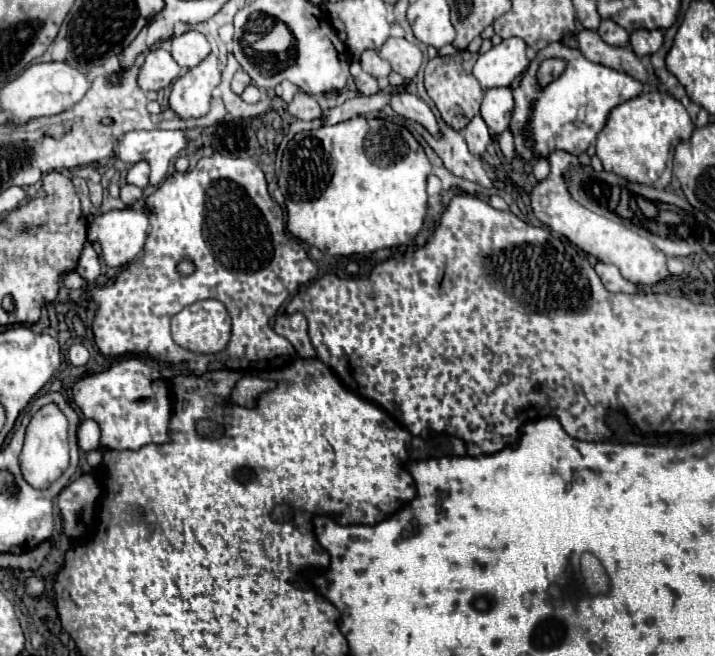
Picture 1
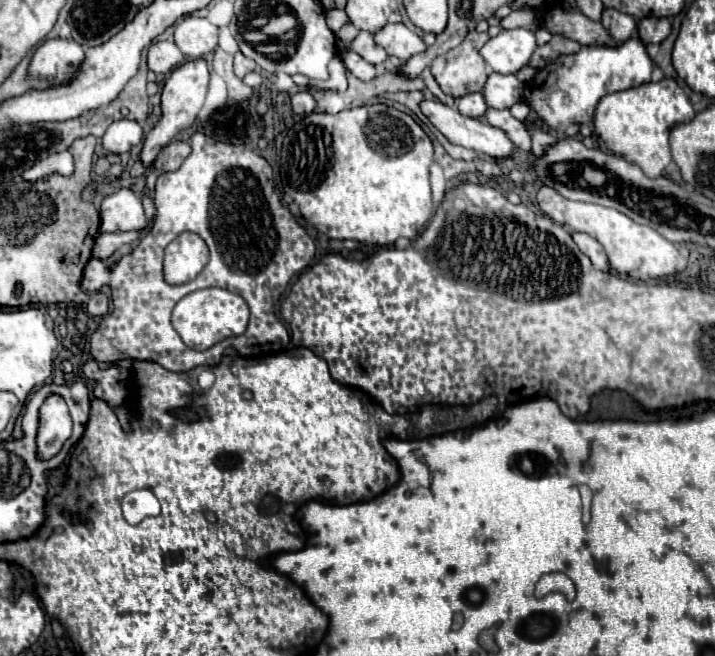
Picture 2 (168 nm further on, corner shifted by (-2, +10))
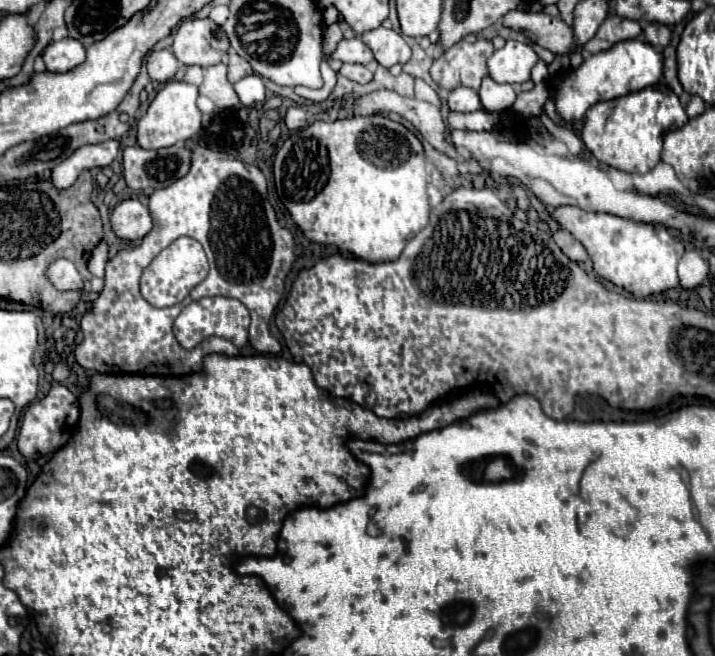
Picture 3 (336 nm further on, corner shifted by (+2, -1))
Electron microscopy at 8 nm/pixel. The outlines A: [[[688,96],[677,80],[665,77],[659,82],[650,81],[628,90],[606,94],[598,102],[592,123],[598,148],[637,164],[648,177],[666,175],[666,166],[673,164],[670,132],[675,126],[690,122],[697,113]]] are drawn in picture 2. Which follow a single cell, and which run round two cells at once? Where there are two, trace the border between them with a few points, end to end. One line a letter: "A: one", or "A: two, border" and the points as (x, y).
A: one

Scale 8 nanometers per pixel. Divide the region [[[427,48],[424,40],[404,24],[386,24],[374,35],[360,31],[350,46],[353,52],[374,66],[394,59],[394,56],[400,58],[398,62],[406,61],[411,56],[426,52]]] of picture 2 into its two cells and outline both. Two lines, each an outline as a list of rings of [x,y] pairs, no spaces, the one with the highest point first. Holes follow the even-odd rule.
[[[386,24],[382,30],[374,34],[375,43],[384,48],[390,59],[400,58],[398,62],[403,62],[416,54],[426,52],[428,46],[424,40],[408,30],[404,24]]]
[[[360,31],[358,36],[351,42],[350,49],[362,56],[366,62],[374,66],[378,66],[390,60],[386,50],[375,43],[374,35],[370,32]]]

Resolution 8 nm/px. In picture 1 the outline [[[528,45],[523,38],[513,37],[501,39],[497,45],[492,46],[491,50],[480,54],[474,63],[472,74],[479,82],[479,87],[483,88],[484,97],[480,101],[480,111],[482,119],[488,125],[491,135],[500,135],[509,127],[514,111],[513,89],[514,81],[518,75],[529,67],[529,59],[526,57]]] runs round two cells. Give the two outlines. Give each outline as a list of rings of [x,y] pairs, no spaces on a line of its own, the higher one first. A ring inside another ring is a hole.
[[[523,38],[501,39],[491,50],[480,54],[472,74],[483,91],[489,88],[511,87],[518,75],[529,67],[526,57],[528,45]]]
[[[506,86],[484,91],[479,114],[488,125],[491,135],[500,135],[509,127],[515,106],[513,89],[514,86]]]

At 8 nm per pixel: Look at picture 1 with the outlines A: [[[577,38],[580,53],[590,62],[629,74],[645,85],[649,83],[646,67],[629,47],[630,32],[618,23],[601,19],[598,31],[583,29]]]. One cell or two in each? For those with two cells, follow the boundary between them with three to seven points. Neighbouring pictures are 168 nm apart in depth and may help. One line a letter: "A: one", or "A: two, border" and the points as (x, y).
A: two, border (597, 31), (607, 43), (628, 47)

